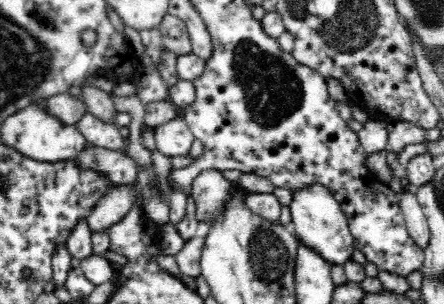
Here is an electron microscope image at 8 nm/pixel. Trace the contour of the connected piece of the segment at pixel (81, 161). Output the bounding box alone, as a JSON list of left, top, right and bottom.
[74,146,137,186]

